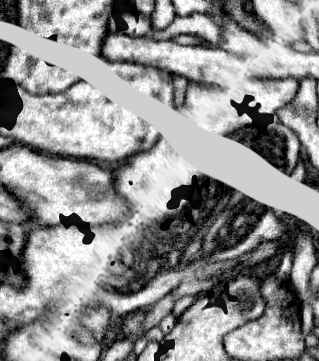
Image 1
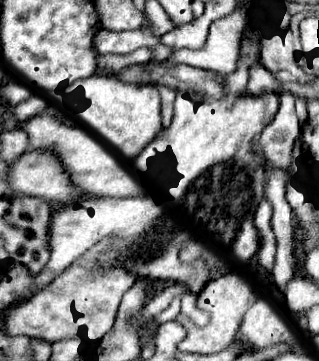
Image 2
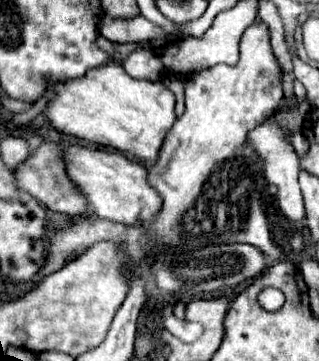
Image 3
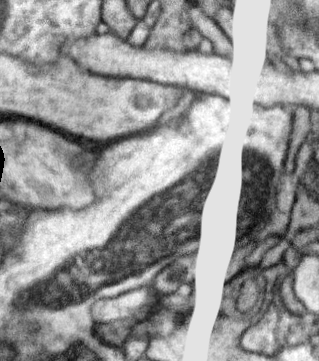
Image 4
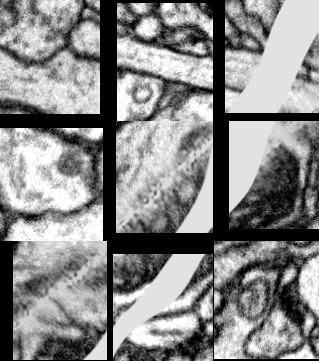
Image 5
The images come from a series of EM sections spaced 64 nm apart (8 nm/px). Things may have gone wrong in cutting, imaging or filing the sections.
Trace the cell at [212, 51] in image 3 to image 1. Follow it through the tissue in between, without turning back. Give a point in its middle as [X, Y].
[238, 41]

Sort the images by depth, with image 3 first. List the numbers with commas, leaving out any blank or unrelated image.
3, 2, 1, 5, 4

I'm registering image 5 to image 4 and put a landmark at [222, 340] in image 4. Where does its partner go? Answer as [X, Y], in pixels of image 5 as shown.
[232, 347]

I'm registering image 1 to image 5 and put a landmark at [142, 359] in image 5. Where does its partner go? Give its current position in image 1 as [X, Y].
[126, 353]

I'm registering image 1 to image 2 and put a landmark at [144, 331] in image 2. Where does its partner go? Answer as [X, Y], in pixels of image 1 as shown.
[132, 357]

